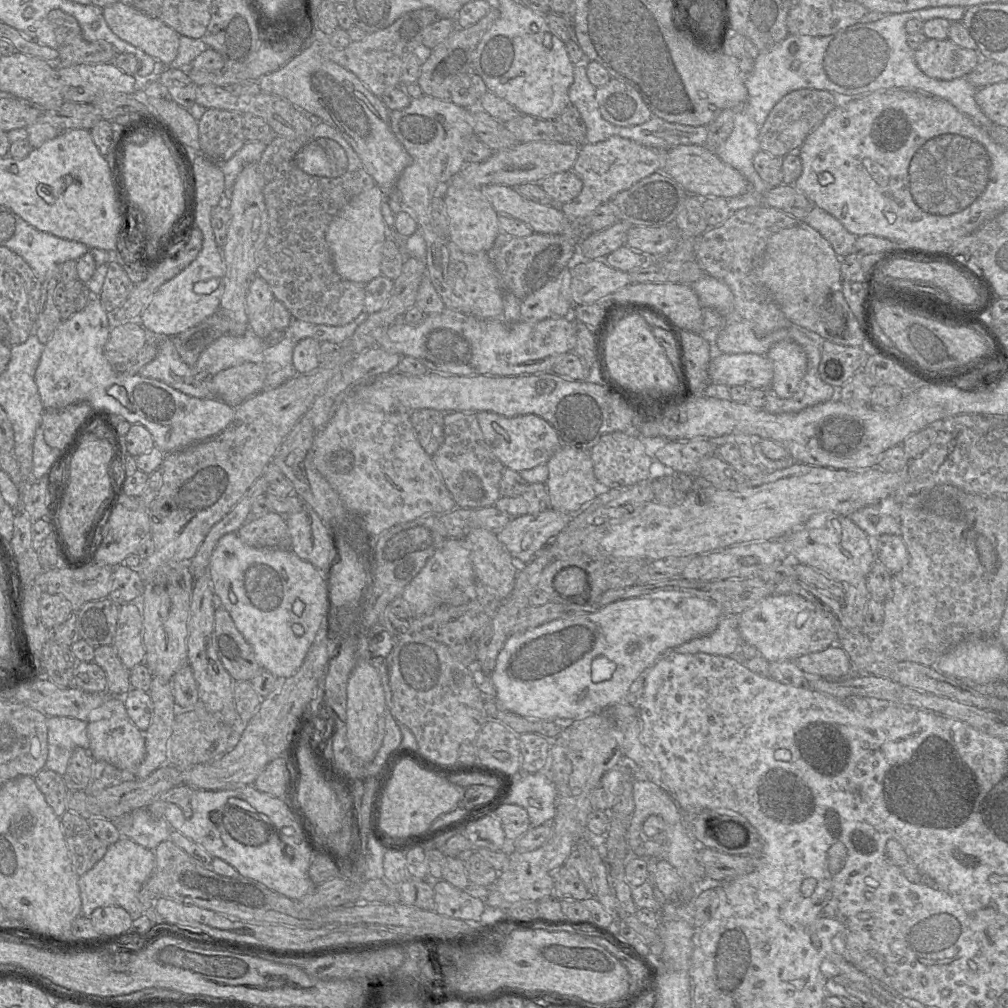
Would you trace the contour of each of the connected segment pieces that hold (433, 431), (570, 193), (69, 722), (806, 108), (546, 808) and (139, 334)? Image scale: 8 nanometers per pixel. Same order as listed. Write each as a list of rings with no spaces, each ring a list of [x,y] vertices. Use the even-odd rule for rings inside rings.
[[[420,409],[411,413],[416,437],[429,456],[433,456],[444,442],[444,416],[445,413],[434,409]]]
[[[569,170],[545,177],[540,185],[561,206],[572,201],[580,194],[583,182],[573,170]]]
[[[48,717],[48,758],[45,769],[64,776],[69,759],[77,747],[89,750],[88,723],[68,717]]]
[[[802,88],[786,94],[772,108],[760,130],[760,149],[781,159],[791,152],[797,152],[806,137],[834,108],[835,98],[828,90]]]
[[[545,770],[534,774],[520,771],[506,803],[526,809],[531,828],[550,824],[556,814],[556,789]]]
[[[139,323],[113,325],[104,355],[113,366],[132,359],[150,340],[150,333]]]

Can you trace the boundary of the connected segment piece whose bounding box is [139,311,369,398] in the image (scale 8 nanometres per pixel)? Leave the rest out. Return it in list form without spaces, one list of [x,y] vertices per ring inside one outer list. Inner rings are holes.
[[[363,311],[356,319],[344,326],[312,324],[292,317],[292,322],[288,328],[284,330],[275,329],[266,338],[258,337],[250,329],[242,335],[226,334],[207,347],[193,366],[189,366],[182,361],[170,336],[152,336],[152,340],[157,343],[158,354],[153,361],[139,371],[139,375],[160,380],[192,397],[215,398],[212,380],[216,374],[245,362],[253,362],[261,363],[265,366],[267,376],[264,382],[264,390],[271,390],[298,375],[293,365],[293,351],[301,340],[313,338],[318,342],[343,344],[352,337],[356,329],[368,316],[368,313]]]

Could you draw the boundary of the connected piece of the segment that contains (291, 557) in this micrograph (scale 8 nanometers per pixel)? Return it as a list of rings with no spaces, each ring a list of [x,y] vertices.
[[[225,534],[218,541],[208,567],[217,603],[233,619],[251,645],[258,663],[279,679],[291,677],[303,664],[330,606],[326,574],[299,558],[291,549],[259,548],[245,544],[237,534]]]

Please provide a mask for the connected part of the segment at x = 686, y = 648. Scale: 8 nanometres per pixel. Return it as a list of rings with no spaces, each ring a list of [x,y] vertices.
[[[722,617],[716,629],[710,634],[694,638],[671,651],[679,654],[706,653],[736,657],[741,642],[739,617]]]

